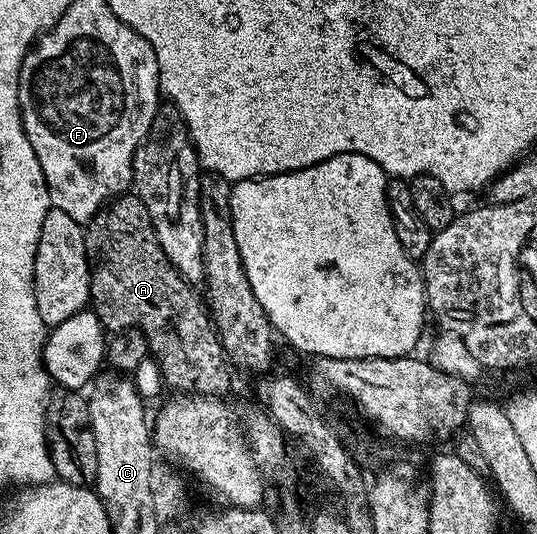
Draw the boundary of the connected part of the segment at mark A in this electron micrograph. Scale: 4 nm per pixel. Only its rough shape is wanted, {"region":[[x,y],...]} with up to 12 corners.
{"region":[[125,192],[90,262],[105,331],[137,326],[165,387],[227,395],[233,367],[201,295]]}

